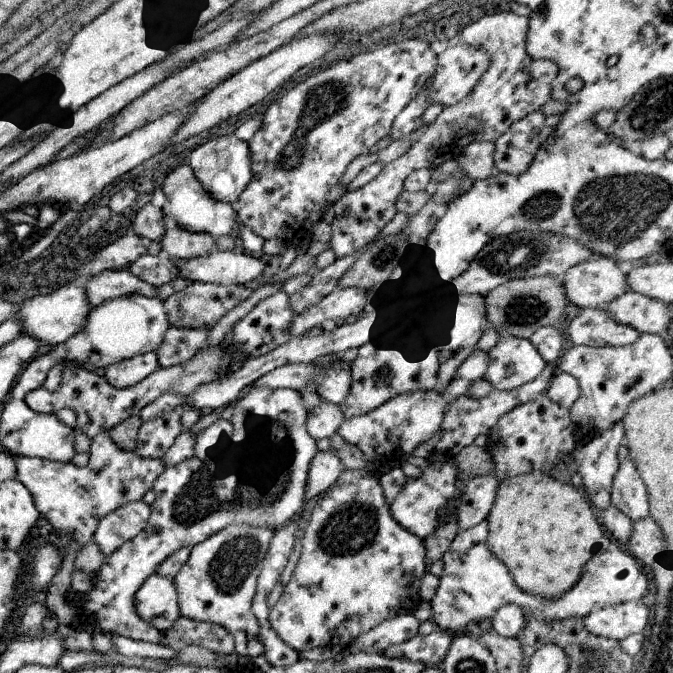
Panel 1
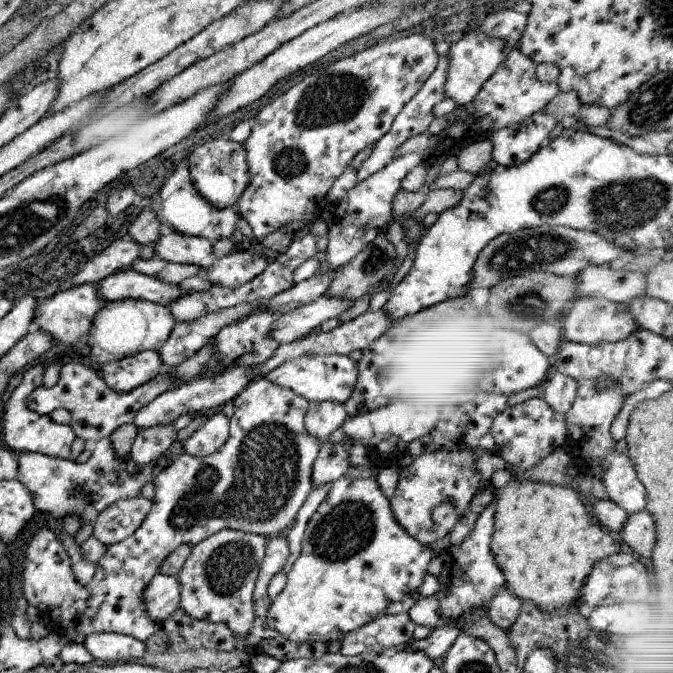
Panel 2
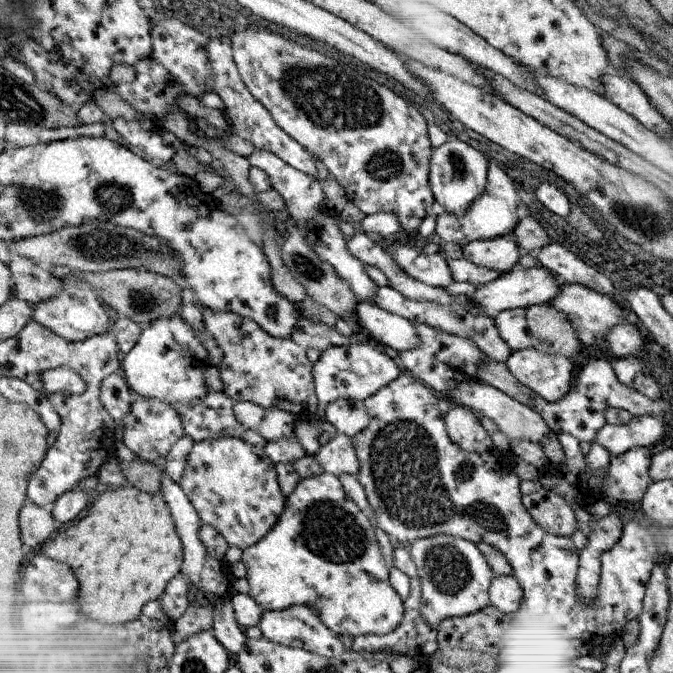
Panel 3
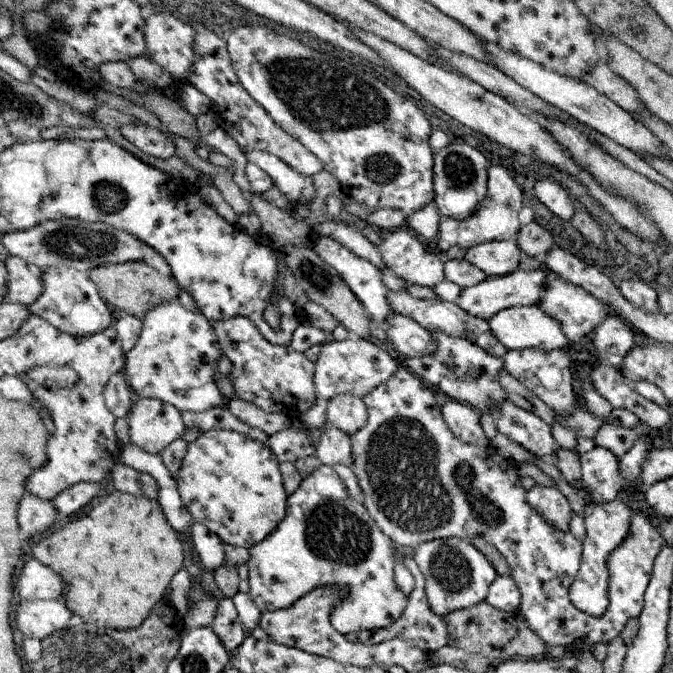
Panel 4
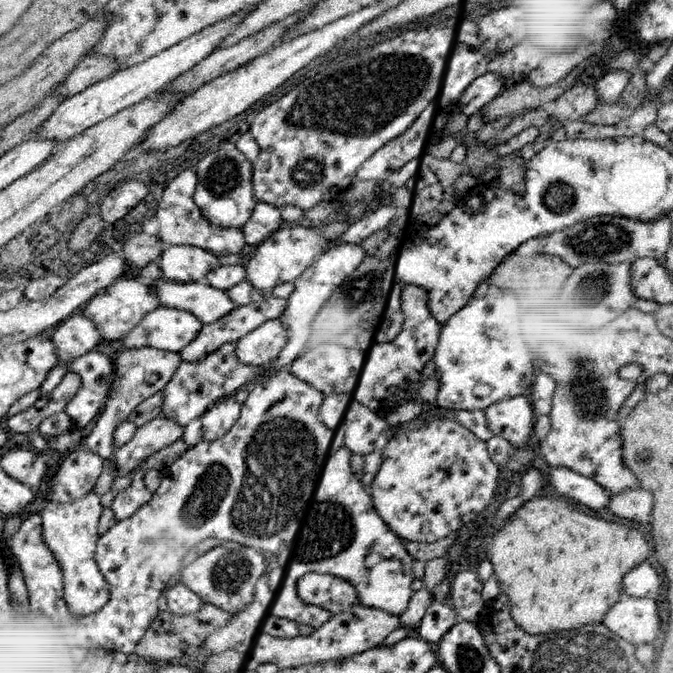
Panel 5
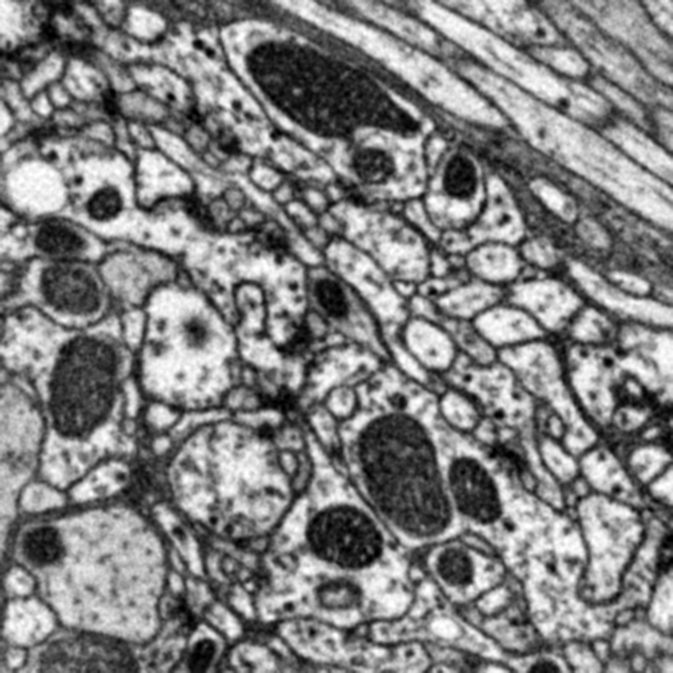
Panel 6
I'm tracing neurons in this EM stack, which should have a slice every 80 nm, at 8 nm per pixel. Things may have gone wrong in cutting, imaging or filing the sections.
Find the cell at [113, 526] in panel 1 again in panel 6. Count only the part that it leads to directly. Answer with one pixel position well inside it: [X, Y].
[499, 394]

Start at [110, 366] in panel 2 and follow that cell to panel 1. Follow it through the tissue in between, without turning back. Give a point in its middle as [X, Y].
[125, 374]

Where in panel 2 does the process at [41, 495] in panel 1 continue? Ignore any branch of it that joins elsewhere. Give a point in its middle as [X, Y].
[59, 487]

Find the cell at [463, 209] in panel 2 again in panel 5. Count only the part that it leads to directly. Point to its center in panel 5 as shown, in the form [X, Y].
[566, 182]

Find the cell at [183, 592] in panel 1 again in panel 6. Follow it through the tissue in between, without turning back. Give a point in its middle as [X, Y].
[464, 574]

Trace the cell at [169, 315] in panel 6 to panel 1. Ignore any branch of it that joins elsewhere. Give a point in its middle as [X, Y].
[512, 363]

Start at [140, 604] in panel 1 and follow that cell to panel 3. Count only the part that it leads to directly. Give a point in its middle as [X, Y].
[506, 594]

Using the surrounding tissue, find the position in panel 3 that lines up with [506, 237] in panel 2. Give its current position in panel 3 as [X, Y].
[166, 237]

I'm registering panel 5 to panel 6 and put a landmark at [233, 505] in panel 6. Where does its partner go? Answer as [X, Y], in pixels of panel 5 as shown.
[430, 502]

